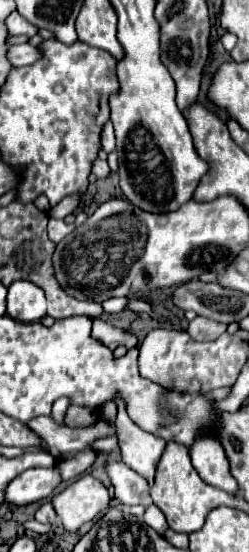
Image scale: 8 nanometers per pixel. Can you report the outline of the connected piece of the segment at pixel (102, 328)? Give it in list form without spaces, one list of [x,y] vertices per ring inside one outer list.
[[[93,321],[93,339],[99,339],[103,345],[111,347],[113,351],[121,345],[125,347],[135,347],[137,345],[137,339],[131,335],[131,333],[125,333],[123,329],[115,329],[113,325],[105,323],[105,321]]]

